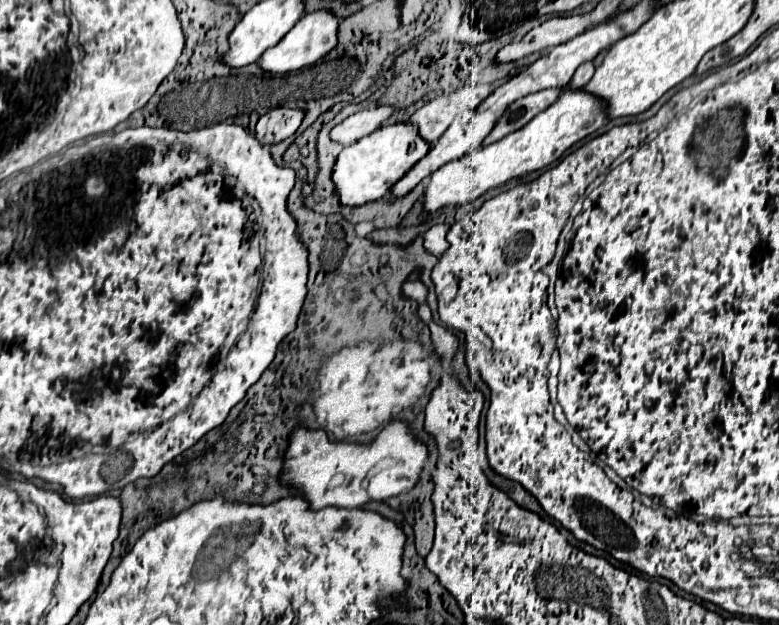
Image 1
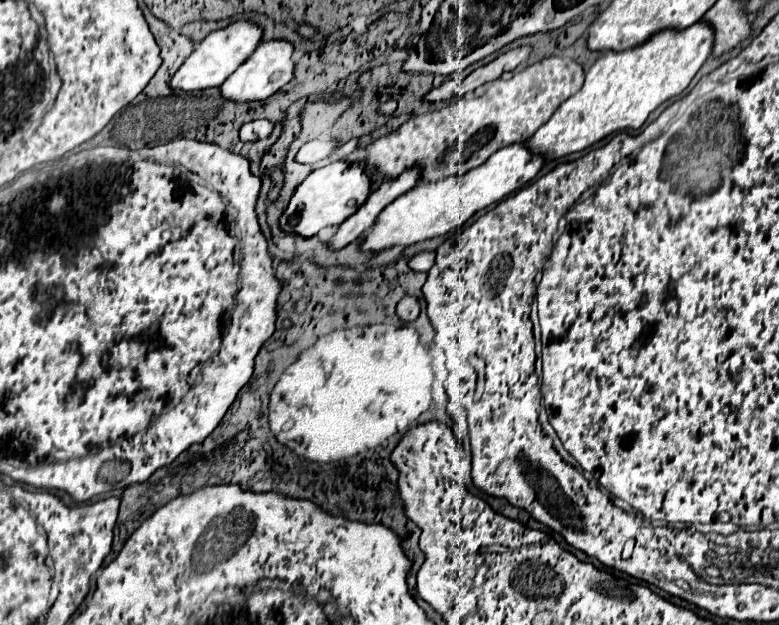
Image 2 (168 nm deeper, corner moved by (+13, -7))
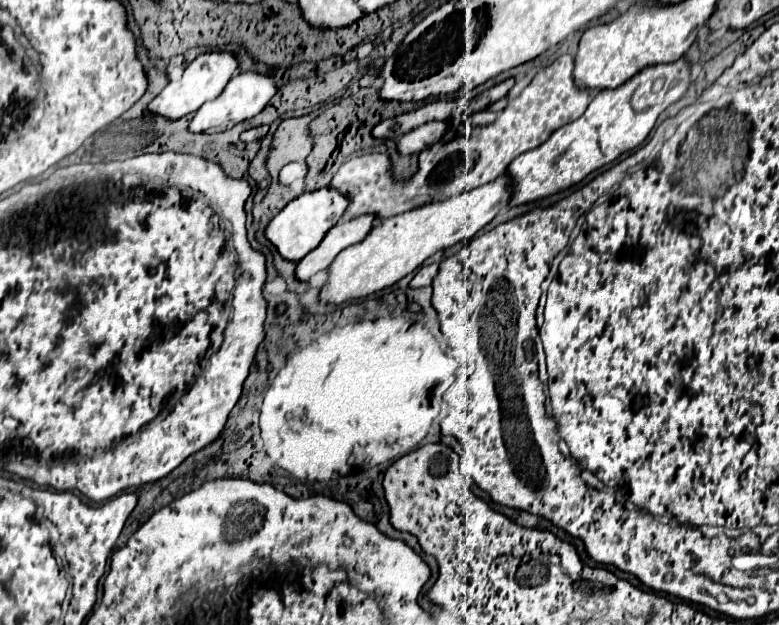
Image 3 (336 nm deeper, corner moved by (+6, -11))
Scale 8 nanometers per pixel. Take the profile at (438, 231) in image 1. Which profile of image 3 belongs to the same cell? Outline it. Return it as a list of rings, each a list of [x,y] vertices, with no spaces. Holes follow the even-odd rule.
[[[428,264],[428,266],[422,266],[422,268],[418,270],[418,274],[412,278],[410,288],[424,288],[424,286],[430,286],[436,274],[438,274],[438,264]]]

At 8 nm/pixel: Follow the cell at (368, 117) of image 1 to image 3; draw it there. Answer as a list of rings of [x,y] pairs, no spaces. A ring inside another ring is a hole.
[[[292,162],[280,170],[278,182],[284,186],[290,186],[294,180],[304,178],[304,162]]]

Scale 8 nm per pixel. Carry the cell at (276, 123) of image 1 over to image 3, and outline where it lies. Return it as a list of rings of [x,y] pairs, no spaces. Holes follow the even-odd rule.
[[[258,126],[258,128],[250,128],[246,132],[242,132],[242,142],[256,142],[262,140],[268,132],[268,126]]]

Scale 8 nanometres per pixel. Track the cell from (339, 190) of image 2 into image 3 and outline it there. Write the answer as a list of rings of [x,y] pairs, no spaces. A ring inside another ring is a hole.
[[[320,188],[316,192],[300,194],[280,214],[276,214],[272,218],[272,222],[264,230],[264,236],[266,236],[266,240],[270,240],[276,246],[276,250],[280,252],[280,256],[284,260],[298,262],[322,242],[322,238],[334,224],[340,222],[346,206],[348,206],[346,196],[340,196],[340,192],[336,192],[332,188]]]

